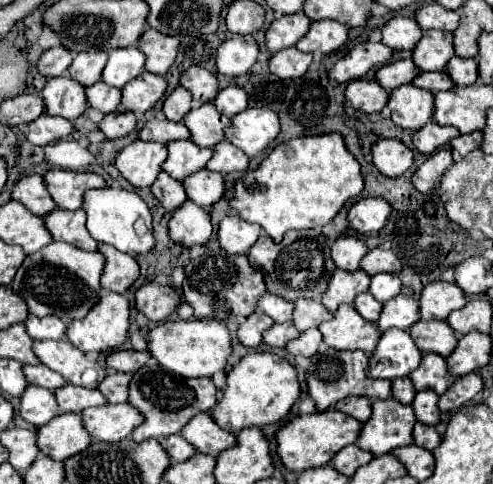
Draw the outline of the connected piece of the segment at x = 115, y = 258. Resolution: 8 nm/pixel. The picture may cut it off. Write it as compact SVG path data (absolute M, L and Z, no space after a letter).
M99 245L99 251L107 259L107 267L103 271L103 289L125 293L139 277L139 263L135 257L115 251L115 247Z

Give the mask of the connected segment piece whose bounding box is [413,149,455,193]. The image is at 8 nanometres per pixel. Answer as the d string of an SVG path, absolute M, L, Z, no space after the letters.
M441 149L435 155L431 155L413 175L413 185L421 193L431 193L435 189L435 183L441 179L441 175L453 165L451 149Z

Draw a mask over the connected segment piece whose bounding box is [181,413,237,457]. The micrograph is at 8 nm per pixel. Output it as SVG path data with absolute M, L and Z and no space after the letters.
M211 413L195 415L195 419L191 419L191 423L187 423L187 427L181 431L181 435L189 443L195 443L199 453L207 453L207 455L215 455L215 457L219 453L235 447L235 443L237 443L235 435L229 431L223 431L215 423Z

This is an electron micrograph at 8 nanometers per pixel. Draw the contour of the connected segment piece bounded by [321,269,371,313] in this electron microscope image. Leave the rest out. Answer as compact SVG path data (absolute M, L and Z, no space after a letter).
M337 269L331 279L331 287L323 295L321 303L331 313L335 313L341 303L353 303L359 293L365 293L369 289L369 283L371 283L371 277L361 269L353 271L353 273Z

